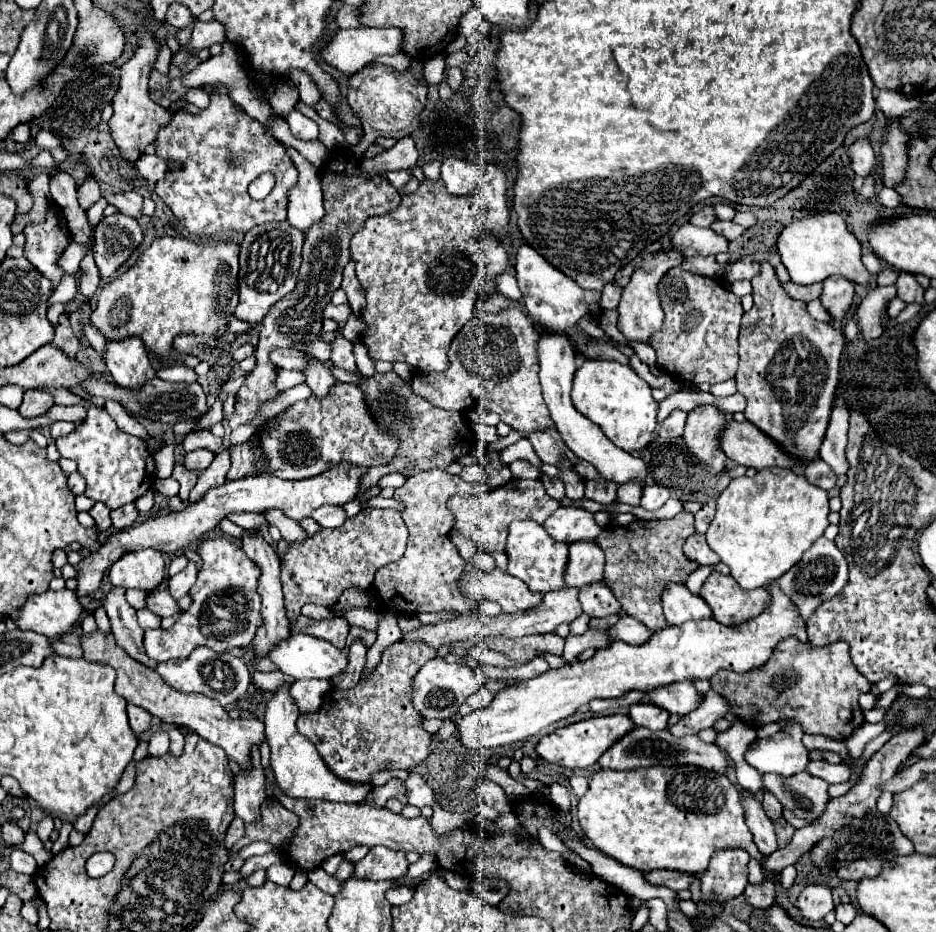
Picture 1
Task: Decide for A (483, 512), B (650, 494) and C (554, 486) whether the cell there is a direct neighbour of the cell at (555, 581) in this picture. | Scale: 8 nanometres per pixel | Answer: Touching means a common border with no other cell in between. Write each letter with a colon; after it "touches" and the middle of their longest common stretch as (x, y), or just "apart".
A: touches (520, 520)
B: apart
C: apart

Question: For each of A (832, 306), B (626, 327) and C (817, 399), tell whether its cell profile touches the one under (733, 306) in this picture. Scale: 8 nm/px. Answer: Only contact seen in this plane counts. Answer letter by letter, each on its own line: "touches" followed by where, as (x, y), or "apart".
A: apart
B: touches (657, 292)
C: touches (737, 345)

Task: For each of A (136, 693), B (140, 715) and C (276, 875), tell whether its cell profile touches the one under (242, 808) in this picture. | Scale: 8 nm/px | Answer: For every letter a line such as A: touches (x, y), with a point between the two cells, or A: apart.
A: touches (251, 759)
B: apart
C: apart

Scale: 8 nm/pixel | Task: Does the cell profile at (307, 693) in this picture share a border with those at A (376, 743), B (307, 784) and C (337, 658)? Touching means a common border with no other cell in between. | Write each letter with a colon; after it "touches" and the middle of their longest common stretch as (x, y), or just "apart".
A: touches (320, 703)
B: touches (295, 698)
C: touches (312, 679)

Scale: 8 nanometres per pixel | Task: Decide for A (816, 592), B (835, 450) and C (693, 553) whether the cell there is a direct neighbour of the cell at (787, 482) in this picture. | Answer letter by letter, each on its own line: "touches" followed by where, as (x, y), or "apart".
A: touches (799, 560)
B: apart
C: touches (712, 548)

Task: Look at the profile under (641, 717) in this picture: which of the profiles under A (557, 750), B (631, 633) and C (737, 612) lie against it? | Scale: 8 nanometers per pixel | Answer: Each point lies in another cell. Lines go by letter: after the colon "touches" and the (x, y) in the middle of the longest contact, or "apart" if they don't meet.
A: touches (630, 718)
B: apart
C: apart

